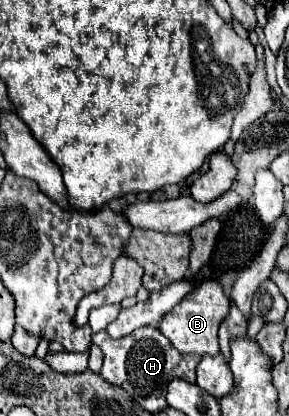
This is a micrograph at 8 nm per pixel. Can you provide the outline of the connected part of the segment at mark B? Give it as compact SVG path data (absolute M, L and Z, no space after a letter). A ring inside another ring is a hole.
M204 281L198 289L194 289L182 303L170 309L160 321L160 333L170 339L170 343L182 353L198 353L198 355L218 355L218 327L222 323L222 315L230 309L230 299L220 283Z

